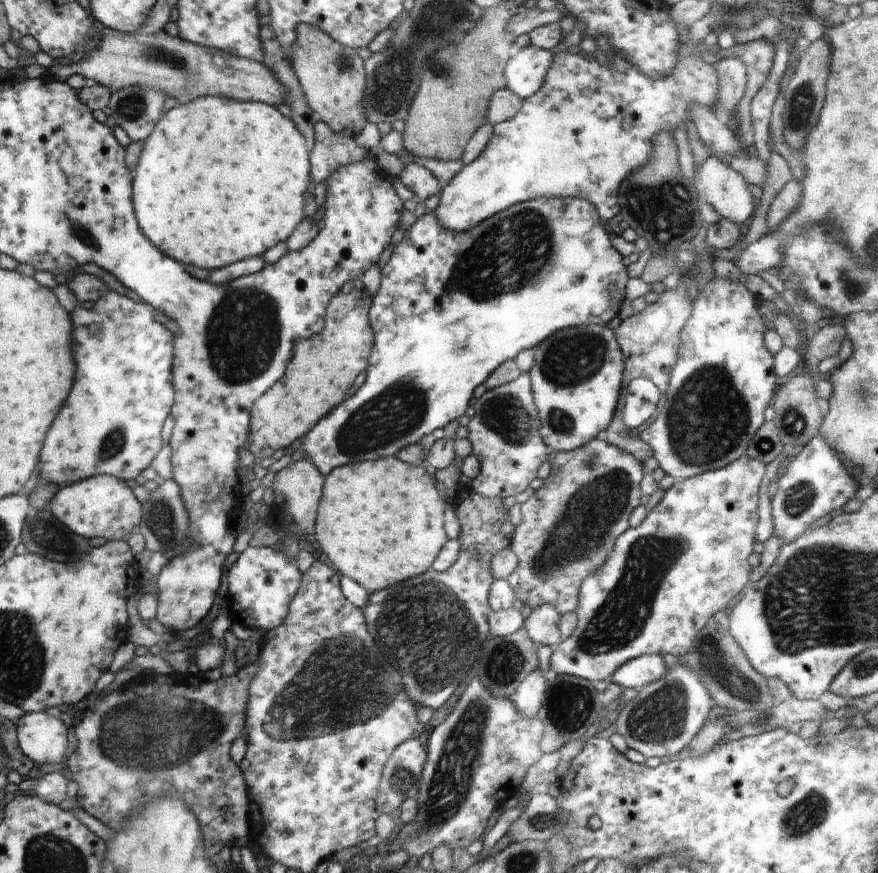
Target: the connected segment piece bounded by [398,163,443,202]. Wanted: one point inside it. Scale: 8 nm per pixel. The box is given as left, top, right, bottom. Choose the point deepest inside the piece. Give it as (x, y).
(418, 180)

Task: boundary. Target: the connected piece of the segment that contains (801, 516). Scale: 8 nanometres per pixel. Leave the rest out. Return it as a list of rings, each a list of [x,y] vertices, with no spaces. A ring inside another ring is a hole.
[[[820,436],[805,444],[786,474],[778,477],[778,492],[769,501],[773,535],[788,545],[804,535],[818,518],[840,511],[858,491],[857,482],[843,466],[839,455]]]

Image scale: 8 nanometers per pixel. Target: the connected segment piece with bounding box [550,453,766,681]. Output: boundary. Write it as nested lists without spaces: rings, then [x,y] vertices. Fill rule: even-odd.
[[[745,453],[735,462],[728,464],[726,467],[707,471],[700,475],[674,482],[670,489],[664,492],[664,498],[651,511],[646,514],[640,526],[636,528],[629,527],[623,534],[620,534],[614,542],[614,550],[608,554],[606,562],[581,583],[579,587],[579,598],[577,608],[574,614],[577,617],[577,626],[574,631],[553,648],[550,658],[551,672],[553,674],[572,674],[575,677],[582,677],[588,681],[609,681],[610,678],[623,665],[630,660],[636,659],[643,655],[659,655],[664,657],[666,654],[682,658],[690,648],[700,630],[715,616],[718,612],[731,607],[736,596],[743,592],[745,585],[750,581],[750,575],[753,568],[750,566],[748,559],[753,554],[755,538],[755,527],[757,524],[757,509],[760,504],[758,492],[763,476],[765,475],[765,465],[761,461],[748,457]]]

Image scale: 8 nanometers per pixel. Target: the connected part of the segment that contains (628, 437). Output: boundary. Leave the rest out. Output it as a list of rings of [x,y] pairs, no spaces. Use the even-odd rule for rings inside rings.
[[[618,402],[614,417],[608,428],[603,433],[603,439],[609,444],[618,446],[621,450],[631,453],[640,463],[644,462],[653,456],[652,450],[640,439],[640,434],[646,428],[647,424],[631,430],[626,428],[621,420],[623,412],[622,402]]]

